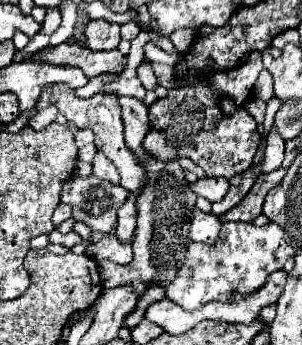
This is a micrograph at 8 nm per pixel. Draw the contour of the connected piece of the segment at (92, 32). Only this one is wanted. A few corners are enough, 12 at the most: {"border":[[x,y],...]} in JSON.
{"border":[[91,20],[85,38],[91,50],[113,50],[121,42],[119,24]]}

